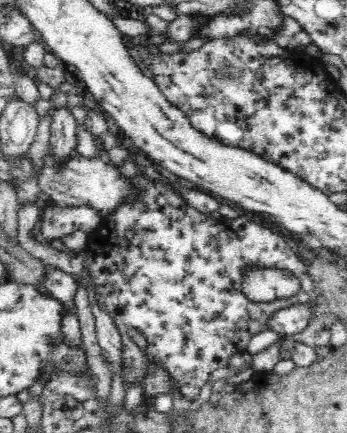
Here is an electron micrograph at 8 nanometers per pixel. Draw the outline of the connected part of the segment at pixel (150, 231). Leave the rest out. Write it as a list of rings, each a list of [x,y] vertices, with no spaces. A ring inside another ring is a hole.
[[[135,177],[135,181],[137,181],[142,188],[146,188],[144,205],[123,205],[121,209],[112,214],[112,217],[102,219],[100,227],[88,235],[85,247],[85,252],[87,253],[83,275],[86,276],[90,273],[93,276],[97,290],[98,304],[100,305],[100,308],[104,312],[107,312],[114,320],[114,323],[118,327],[118,331],[122,336],[122,344],[124,345],[122,356],[123,364],[126,368],[126,381],[131,382],[138,378],[142,382],[146,370],[145,357],[143,357],[145,351],[141,351],[139,344],[136,344],[135,340],[133,340],[133,336],[131,336],[131,330],[133,330],[133,332],[139,332],[139,334],[147,340],[146,354],[152,356],[152,358],[158,358],[165,367],[171,371],[173,379],[175,379],[175,383],[177,383],[177,387],[181,389],[181,392],[189,397],[189,399],[196,401],[202,386],[205,386],[208,382],[209,375],[213,371],[227,367],[227,362],[231,356],[235,356],[235,354],[241,352],[247,352],[247,346],[249,346],[249,342],[251,342],[253,336],[257,336],[257,334],[263,332],[263,330],[269,330],[272,328],[270,320],[273,317],[276,317],[274,316],[275,313],[289,308],[295,303],[310,302],[315,298],[313,290],[315,290],[316,281],[313,280],[312,276],[308,273],[308,262],[305,262],[300,256],[298,256],[297,253],[289,247],[289,244],[287,244],[283,237],[271,231],[271,229],[262,227],[245,216],[239,216],[231,220],[226,218],[222,218],[222,220],[214,220],[209,214],[200,213],[189,207],[189,205],[187,205],[187,203],[167,185],[153,182],[147,177]],[[264,270],[281,270],[289,273],[289,275],[297,278],[297,281],[299,281],[299,290],[297,290],[295,294],[289,294],[289,296],[283,296],[283,298],[275,298],[275,300],[265,300],[265,302],[251,300],[245,294],[244,280],[251,271]]]

